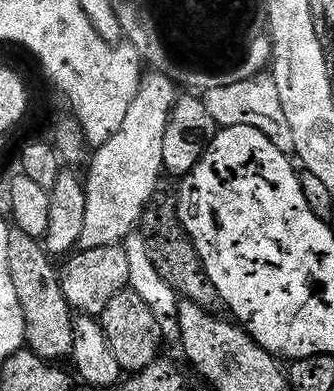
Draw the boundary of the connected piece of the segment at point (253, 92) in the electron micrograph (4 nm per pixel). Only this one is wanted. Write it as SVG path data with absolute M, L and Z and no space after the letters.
M255 75L231 86L207 89L203 92L203 99L211 118L215 118L218 129L251 126L259 130L259 134L267 134L267 138L271 138L271 142L280 152L295 153L295 134L291 134L291 126L287 126L287 114L283 114L283 102L279 102L279 90L272 75Z

